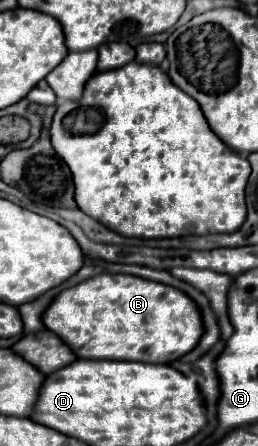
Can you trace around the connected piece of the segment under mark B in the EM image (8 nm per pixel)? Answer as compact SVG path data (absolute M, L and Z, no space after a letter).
M102 272L92 276L72 288L62 290L50 306L42 314L42 324L52 330L60 340L70 346L70 350L78 358L92 360L128 360L128 362L148 362L148 364L170 364L180 356L188 354L196 340L200 340L200 332L204 332L200 312L196 312L196 304L188 300L176 288L168 288L166 284L148 282L130 274L112 274Z

